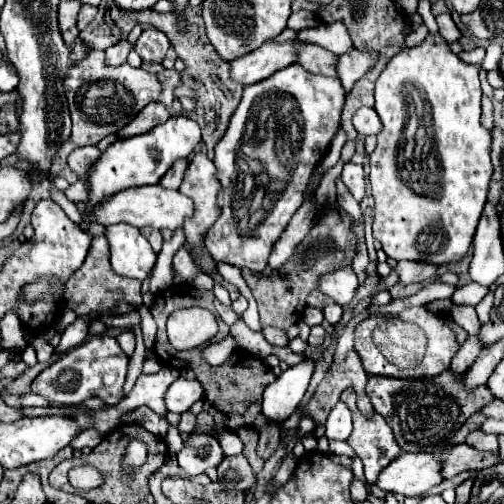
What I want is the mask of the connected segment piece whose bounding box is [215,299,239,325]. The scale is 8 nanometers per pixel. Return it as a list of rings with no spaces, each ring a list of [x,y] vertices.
[[[215,299],[215,309],[217,309],[217,313],[219,313],[219,317],[227,323],[227,325],[233,325],[237,319],[239,319],[239,315],[235,315],[235,311],[231,309],[231,307],[225,307],[225,305],[221,305],[217,299]]]

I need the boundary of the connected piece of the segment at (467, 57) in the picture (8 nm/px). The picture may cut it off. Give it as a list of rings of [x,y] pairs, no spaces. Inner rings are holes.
[[[477,47],[477,49],[473,49],[473,51],[463,51],[463,53],[459,53],[459,57],[465,61],[465,63],[471,63],[471,65],[481,65],[481,61],[483,61],[483,57],[485,57],[485,49],[483,47]]]

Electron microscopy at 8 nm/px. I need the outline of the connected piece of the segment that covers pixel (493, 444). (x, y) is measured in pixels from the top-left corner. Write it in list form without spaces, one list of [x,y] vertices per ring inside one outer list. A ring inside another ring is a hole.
[[[479,429],[473,431],[469,437],[467,437],[467,445],[473,445],[475,449],[479,451],[489,451],[489,453],[497,453],[497,437],[495,435],[485,435],[481,433]]]

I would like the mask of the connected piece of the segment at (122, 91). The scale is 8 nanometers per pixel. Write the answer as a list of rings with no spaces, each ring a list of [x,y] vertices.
[[[95,49],[85,61],[67,69],[67,77],[63,79],[63,89],[71,111],[73,133],[59,147],[59,153],[55,153],[55,161],[51,163],[51,173],[61,171],[67,165],[67,155],[73,149],[83,145],[95,145],[103,137],[123,129],[123,125],[131,123],[145,105],[157,101],[163,91],[163,85],[155,73],[149,73],[145,69],[135,69],[127,63],[119,67],[107,67],[103,61],[105,61],[105,53],[101,49]]]

